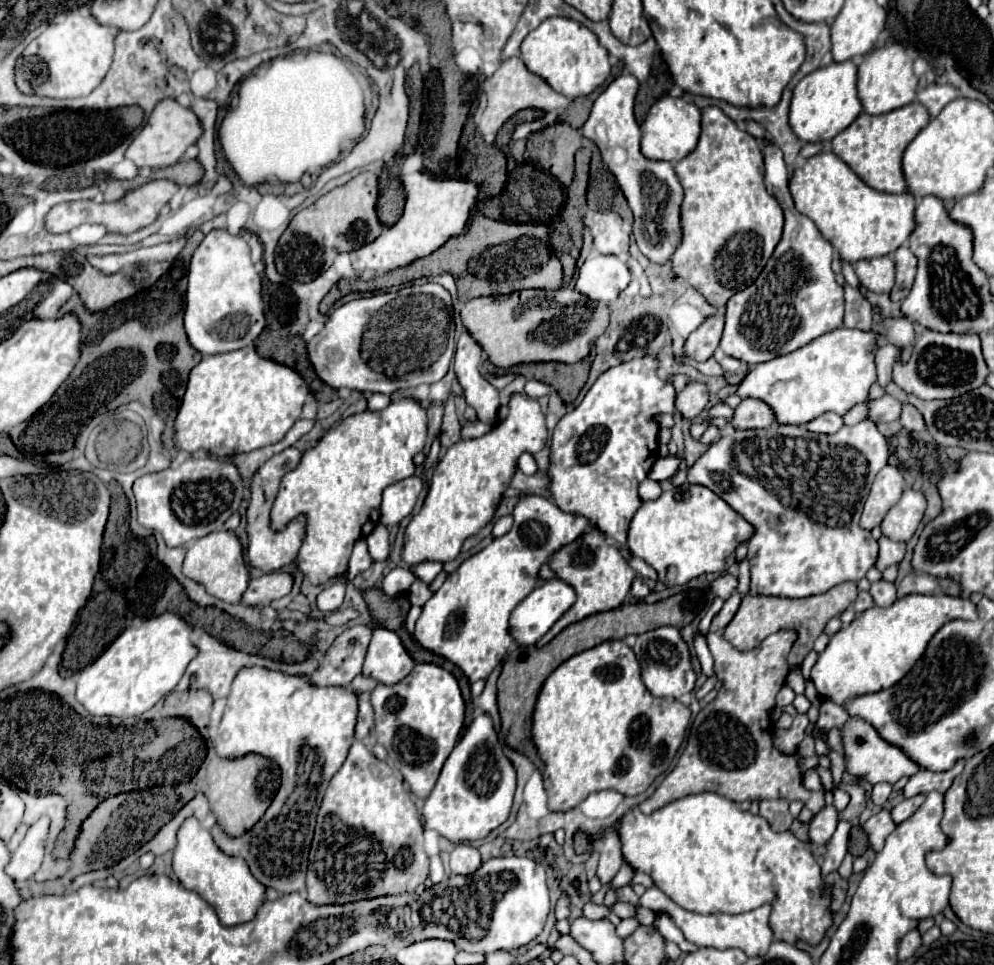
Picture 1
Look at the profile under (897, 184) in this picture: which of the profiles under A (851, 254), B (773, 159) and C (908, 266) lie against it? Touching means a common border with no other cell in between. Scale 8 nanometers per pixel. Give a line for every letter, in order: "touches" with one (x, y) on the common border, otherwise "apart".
A: touches (862, 180)
B: apart
C: apart

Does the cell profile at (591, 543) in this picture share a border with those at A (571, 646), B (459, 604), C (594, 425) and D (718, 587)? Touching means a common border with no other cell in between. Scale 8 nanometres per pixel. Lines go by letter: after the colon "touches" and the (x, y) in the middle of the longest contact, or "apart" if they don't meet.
A: touches (576, 622)
B: touches (567, 544)
C: touches (600, 531)
D: apart

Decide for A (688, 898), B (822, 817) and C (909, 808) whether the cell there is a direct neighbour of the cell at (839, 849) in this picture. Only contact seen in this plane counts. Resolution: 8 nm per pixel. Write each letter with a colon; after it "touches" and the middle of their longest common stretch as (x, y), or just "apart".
A: touches (820, 868)
B: touches (833, 834)
C: apart

